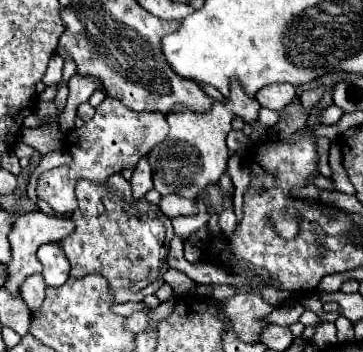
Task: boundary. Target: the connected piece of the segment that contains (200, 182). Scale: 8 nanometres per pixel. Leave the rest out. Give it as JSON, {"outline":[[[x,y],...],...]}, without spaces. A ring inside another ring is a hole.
{"outline":[[[232,81],[232,95],[226,103],[214,101],[212,111],[202,115],[188,113],[188,109],[174,109],[166,119],[170,125],[168,137],[150,151],[150,165],[154,173],[154,189],[160,195],[178,193],[182,197],[198,197],[198,193],[220,179],[226,171],[226,163],[230,159],[230,151],[226,147],[226,135],[230,131],[230,121],[234,115],[240,115],[244,122],[253,124],[258,119],[260,105],[256,99],[246,97],[244,89]]]}

